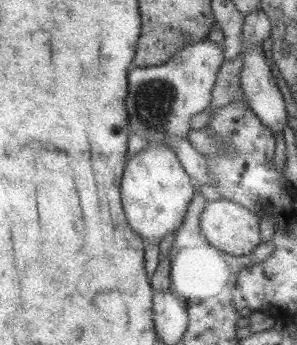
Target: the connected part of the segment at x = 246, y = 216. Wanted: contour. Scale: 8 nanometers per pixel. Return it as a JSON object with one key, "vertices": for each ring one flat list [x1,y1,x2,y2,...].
{"vertices":[[227,198,209,201,201,214,199,224,207,241,229,255,241,257,253,253,253,250,262,242,259,219,244,205]]}

